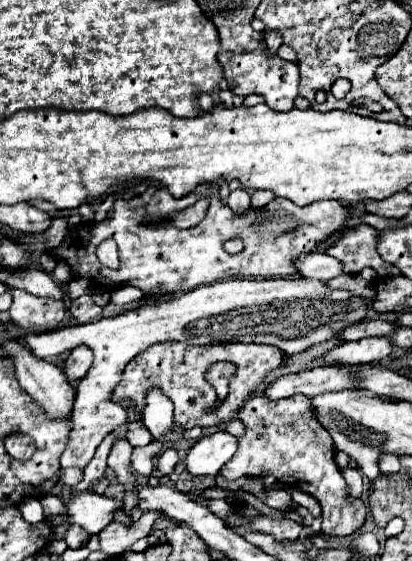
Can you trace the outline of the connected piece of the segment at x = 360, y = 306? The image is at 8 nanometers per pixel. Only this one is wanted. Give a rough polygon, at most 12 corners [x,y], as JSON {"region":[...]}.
{"region":[[228,279],[94,323],[24,331],[38,359],[78,345],[62,467],[128,423],[124,367],[164,341],[288,355],[364,321],[316,279]]}

